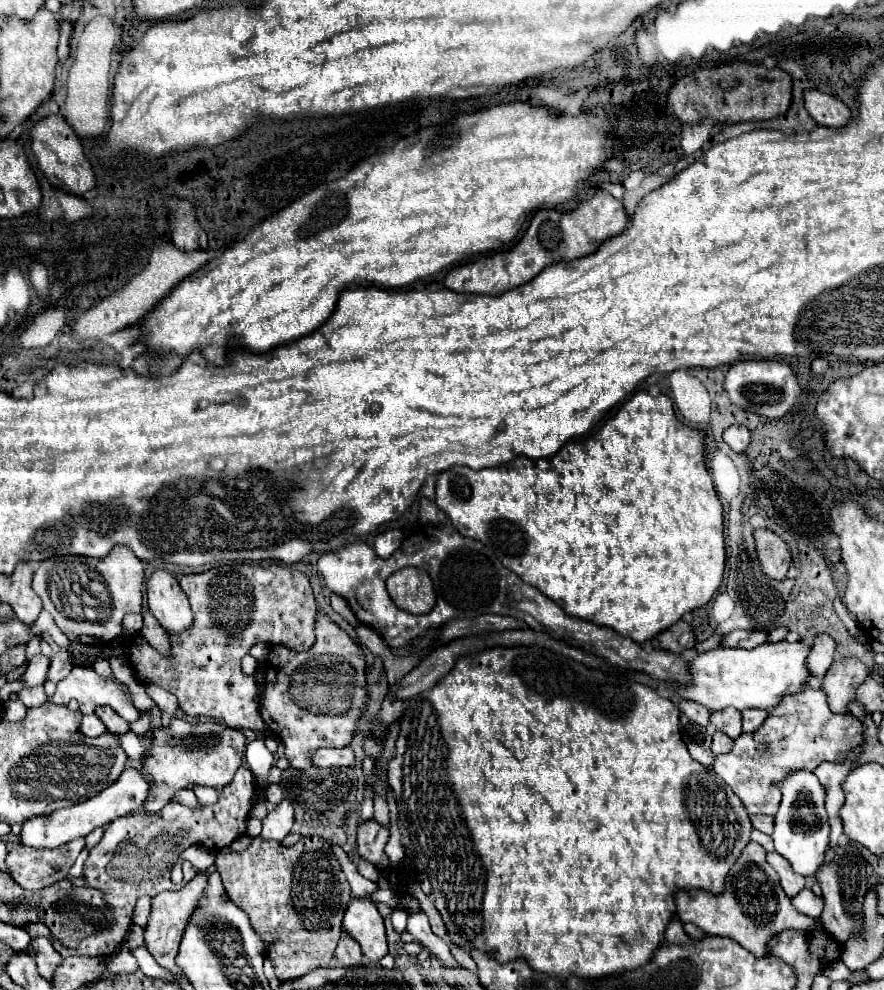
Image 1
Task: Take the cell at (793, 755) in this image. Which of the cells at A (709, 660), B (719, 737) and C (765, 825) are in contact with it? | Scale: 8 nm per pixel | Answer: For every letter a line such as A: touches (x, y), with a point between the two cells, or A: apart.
A: touches (788, 695)
B: touches (728, 751)
C: touches (761, 813)

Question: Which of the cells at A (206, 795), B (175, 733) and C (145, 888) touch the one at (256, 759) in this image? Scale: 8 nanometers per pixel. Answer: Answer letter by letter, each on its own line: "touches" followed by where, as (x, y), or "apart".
A: apart
B: touches (244, 749)
C: touches (254, 777)

